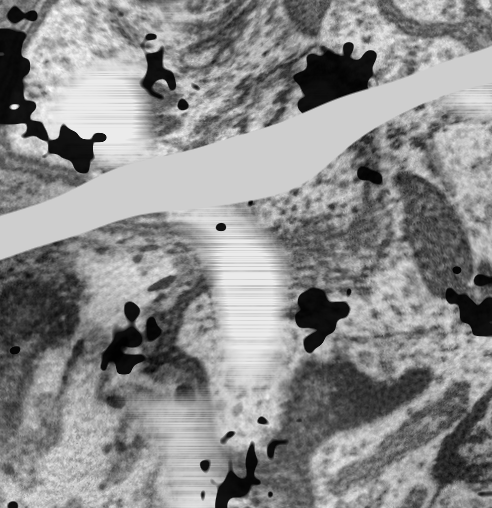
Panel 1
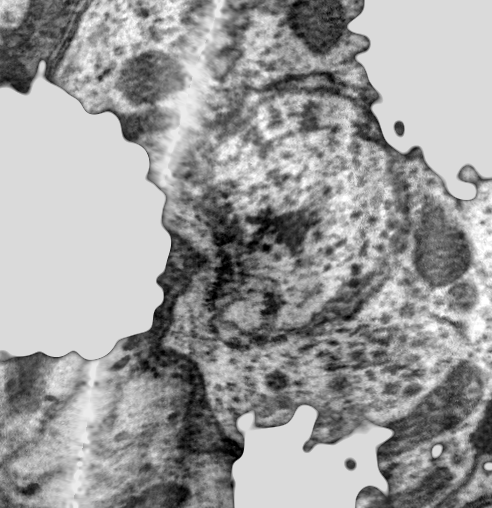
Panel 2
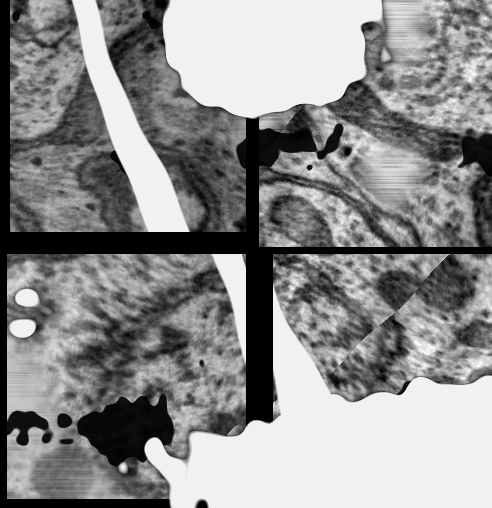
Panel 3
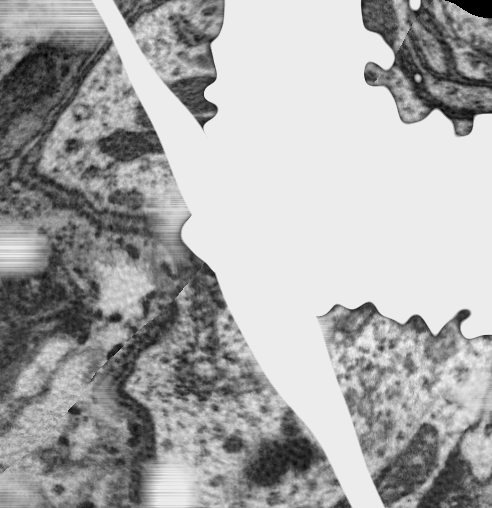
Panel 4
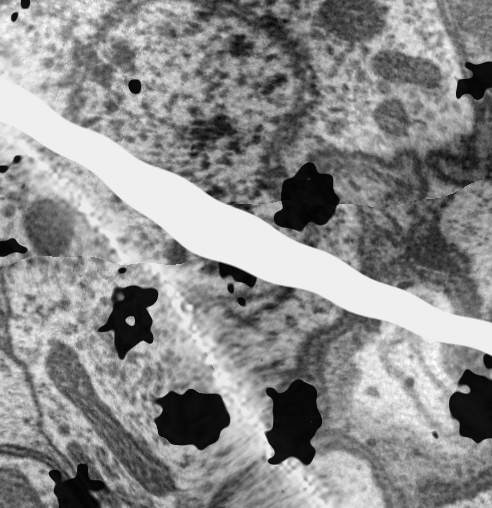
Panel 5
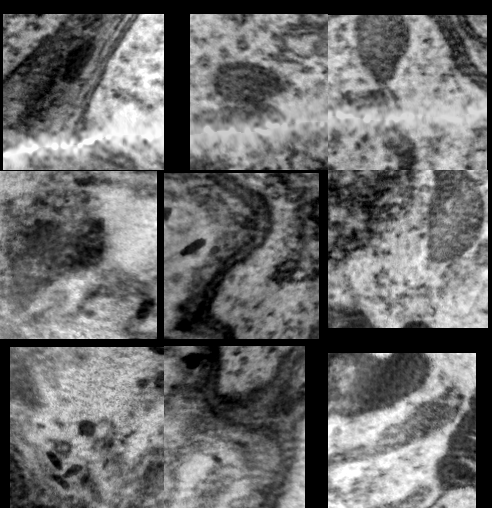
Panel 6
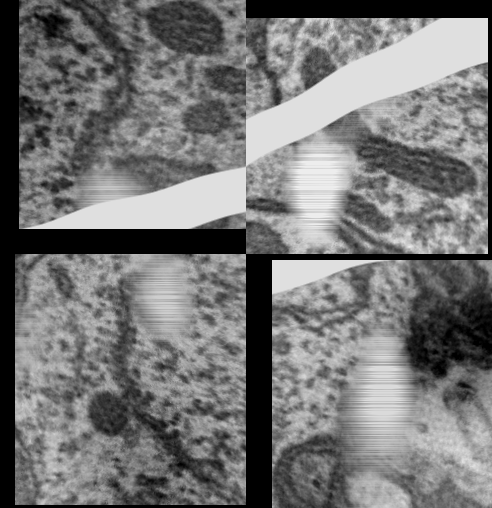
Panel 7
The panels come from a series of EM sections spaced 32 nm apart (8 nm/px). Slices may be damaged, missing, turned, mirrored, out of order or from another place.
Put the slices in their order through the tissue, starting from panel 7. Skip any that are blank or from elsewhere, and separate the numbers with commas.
7, 5, 3, 2, 4, 1, 6

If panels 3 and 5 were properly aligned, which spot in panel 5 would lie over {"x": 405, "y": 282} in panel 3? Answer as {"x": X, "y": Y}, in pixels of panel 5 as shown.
{"x": 339, "y": 3}

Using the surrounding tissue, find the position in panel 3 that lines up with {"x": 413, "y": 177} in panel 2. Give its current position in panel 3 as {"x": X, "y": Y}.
{"x": 95, "y": 388}

